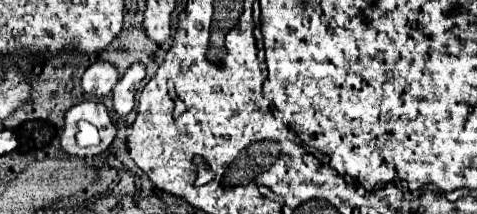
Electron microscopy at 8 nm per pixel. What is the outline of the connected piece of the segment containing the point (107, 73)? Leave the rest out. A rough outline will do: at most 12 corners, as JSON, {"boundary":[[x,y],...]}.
{"boundary":[[108,61],[92,63],[82,77],[88,95],[106,97],[120,75]]}

